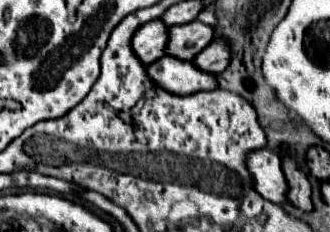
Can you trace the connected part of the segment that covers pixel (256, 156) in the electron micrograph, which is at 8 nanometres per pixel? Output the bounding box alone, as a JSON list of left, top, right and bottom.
[247,148,287,204]

